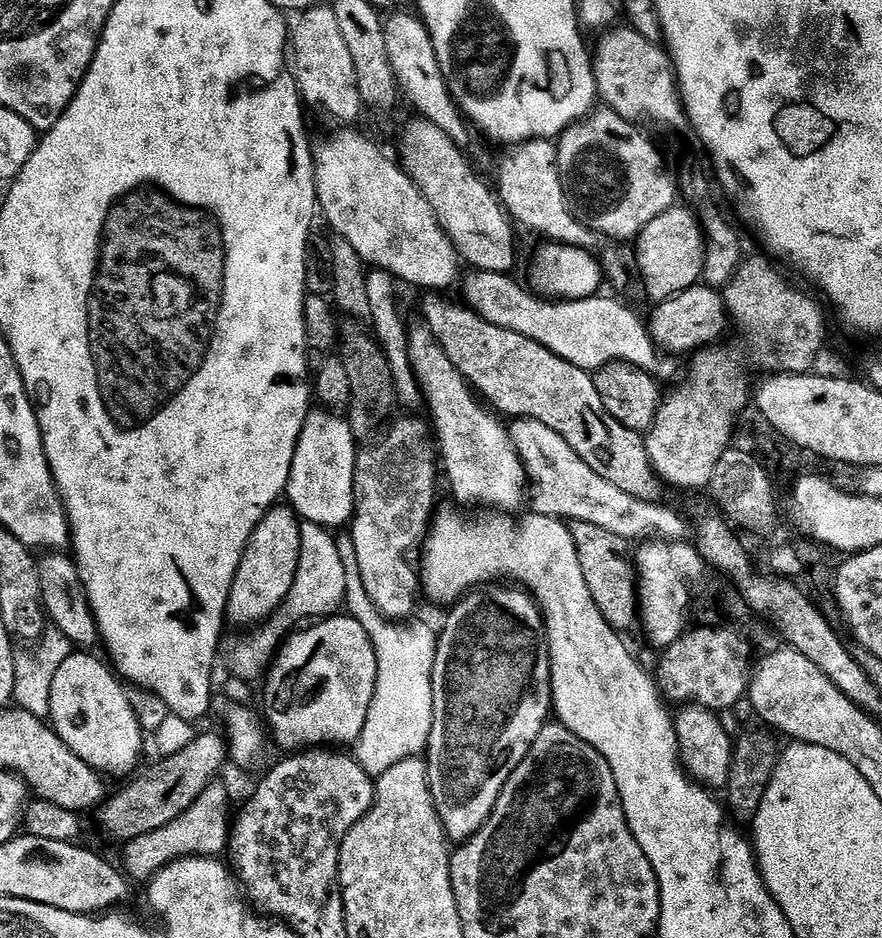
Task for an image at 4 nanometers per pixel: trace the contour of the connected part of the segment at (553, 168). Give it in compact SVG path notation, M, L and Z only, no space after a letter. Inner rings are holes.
M551 139L525 140L522 144L509 147L496 168L495 191L517 225L525 224L552 242L595 249L597 233L577 220L569 205L564 184L560 181L560 168L556 164L556 149L557 145Z

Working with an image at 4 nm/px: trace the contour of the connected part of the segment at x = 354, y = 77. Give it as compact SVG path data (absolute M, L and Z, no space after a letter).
M317 3L315 8L306 8L295 17L290 28L290 71L305 105L313 104L324 112L329 112L344 126L360 116L362 101L358 90L358 74L354 68L354 58L350 46L342 36L342 26L338 24L335 7Z

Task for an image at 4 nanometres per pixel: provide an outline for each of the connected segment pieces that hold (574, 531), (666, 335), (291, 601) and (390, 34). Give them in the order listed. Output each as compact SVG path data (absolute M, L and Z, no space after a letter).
M573 520L568 529L578 550L578 563L582 565L582 575L590 588L590 598L594 598L602 618L606 618L613 630L628 634L638 624L638 577L629 541L604 530L602 526L594 526L594 522Z
M703 282L674 294L668 300L659 301L653 308L656 309L650 319L652 340L657 348L668 354L692 354L701 348L715 345L719 341L716 339L730 328L730 317L724 306L723 295Z
M304 522L300 525L300 532L300 560L296 564L296 577L290 586L290 594L282 605L282 613L288 620L327 618L345 607L346 566L342 566L342 554L338 554L336 536L329 529Z
M393 11L384 21L386 50L390 54L397 85L412 99L413 106L420 111L417 113L441 128L455 144L467 145L469 125L461 113L459 104L452 99L452 94L448 91L448 83L445 82L440 69L428 27L424 25L419 15L411 16L410 13L404 11Z

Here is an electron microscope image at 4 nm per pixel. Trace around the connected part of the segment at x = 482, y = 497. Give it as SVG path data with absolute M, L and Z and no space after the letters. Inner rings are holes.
M417 324L417 328L408 328L409 360L423 403L428 404L432 415L430 424L438 441L442 472L448 475L453 494L464 504L489 504L492 510L512 510L508 508L525 503L524 463L512 444L509 429L505 425L503 428L501 421L477 399L464 375L446 358L446 350L442 350L428 325Z

